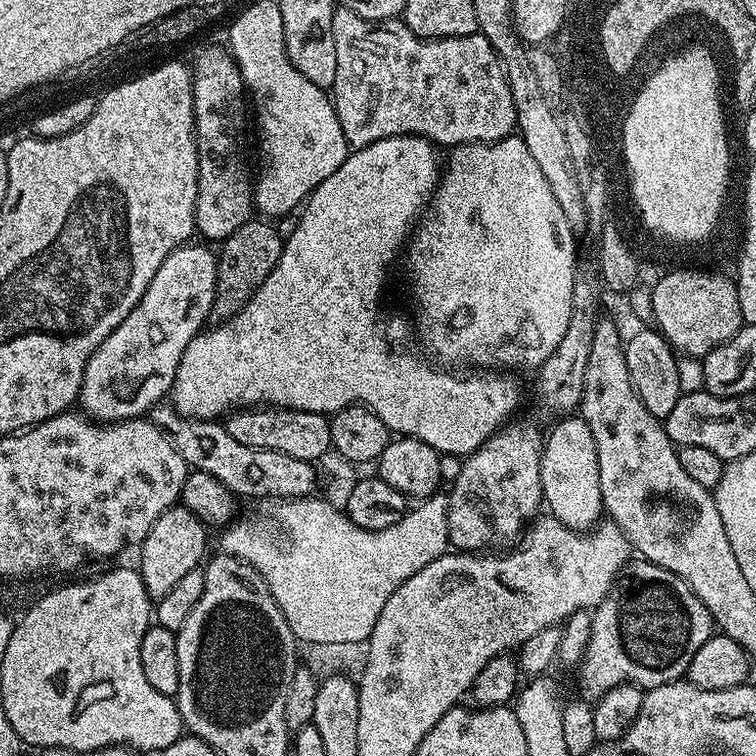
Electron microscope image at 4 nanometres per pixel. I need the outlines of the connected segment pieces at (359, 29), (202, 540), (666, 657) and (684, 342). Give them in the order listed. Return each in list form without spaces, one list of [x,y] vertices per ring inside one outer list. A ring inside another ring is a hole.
[[[337,7],[332,23],[334,30],[334,50],[338,54],[338,74],[334,74],[334,82],[330,89],[332,105],[336,107],[338,122],[342,126],[342,134],[346,138],[349,149],[365,148],[379,140],[385,140],[391,136],[423,136],[437,146],[455,146],[458,144],[492,144],[497,138],[505,135],[506,129],[500,124],[484,124],[492,115],[500,116],[504,111],[509,111],[510,96],[506,91],[502,65],[492,52],[490,42],[479,34],[471,36],[455,36],[445,40],[423,40],[420,36],[414,35],[404,25],[403,19],[393,18],[391,20],[363,20],[358,14],[354,14],[348,8]]]
[[[183,506],[166,509],[158,522],[150,526],[150,534],[146,534],[146,538],[138,545],[138,571],[149,596],[159,598],[170,594],[170,589],[181,580],[182,574],[190,574],[190,570],[201,567],[205,559],[204,551],[208,548],[207,531],[209,532],[209,529],[204,521]]]
[[[643,558],[624,565],[606,598],[592,612],[590,638],[578,665],[580,688],[585,697],[600,697],[619,684],[633,684],[647,690],[663,684],[675,684],[687,673],[690,658],[698,654],[698,646],[714,635],[712,615],[702,606],[698,594],[678,574]]]
[[[677,267],[675,271],[668,272],[664,278],[656,284],[651,285],[652,289],[652,320],[658,331],[668,340],[668,345],[677,353],[703,358],[710,354],[722,342],[734,338],[738,330],[744,327],[742,310],[738,306],[738,290],[735,279],[729,278],[719,270],[712,272],[699,272],[696,268]]]

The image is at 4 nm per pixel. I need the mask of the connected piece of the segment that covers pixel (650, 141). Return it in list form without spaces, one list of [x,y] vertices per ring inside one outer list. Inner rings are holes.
[[[689,50],[684,56],[674,58],[671,63],[664,67],[663,72],[656,75],[656,79],[648,83],[648,88],[642,90],[639,100],[632,111],[632,120],[626,122],[626,132],[622,137],[622,143],[626,148],[625,158],[628,164],[632,164],[632,184],[636,192],[636,200],[640,200],[639,223],[642,222],[652,232],[657,232],[660,236],[665,236],[668,240],[673,240],[676,244],[696,244],[699,240],[704,240],[708,235],[711,237],[717,231],[724,204],[724,191],[728,188],[728,136],[724,133],[724,112],[720,109],[720,83],[722,76],[712,72],[713,66],[718,62],[717,57],[704,50]]]

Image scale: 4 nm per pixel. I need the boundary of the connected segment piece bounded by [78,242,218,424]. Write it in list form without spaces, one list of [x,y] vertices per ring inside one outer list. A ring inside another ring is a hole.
[[[188,242],[176,248],[158,266],[158,274],[150,278],[150,286],[146,286],[146,294],[122,318],[122,322],[94,350],[90,362],[86,362],[86,374],[80,387],[79,407],[83,415],[105,424],[114,424],[117,420],[134,420],[151,413],[171,393],[172,383],[178,370],[178,362],[182,362],[182,354],[186,346],[205,327],[204,324],[212,316],[212,303],[216,297],[216,261],[217,253],[212,252],[203,243]]]

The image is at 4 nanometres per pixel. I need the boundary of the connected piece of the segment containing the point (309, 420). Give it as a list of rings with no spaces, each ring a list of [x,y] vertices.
[[[257,406],[227,413],[223,421],[225,430],[242,446],[250,446],[254,450],[278,450],[278,454],[290,454],[290,458],[298,458],[309,462],[320,462],[324,455],[332,448],[330,434],[330,420],[323,412],[303,412],[293,408],[274,408],[271,406]]]

